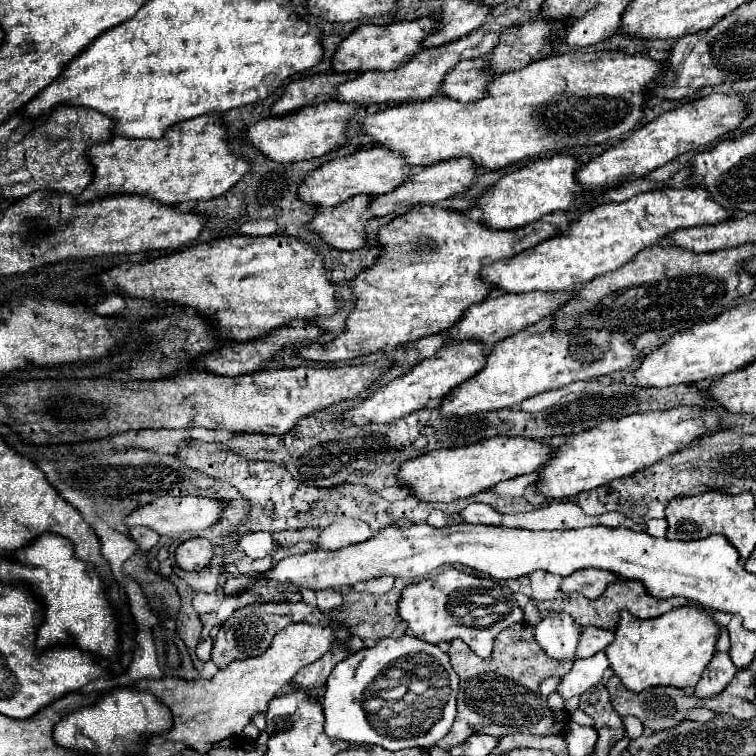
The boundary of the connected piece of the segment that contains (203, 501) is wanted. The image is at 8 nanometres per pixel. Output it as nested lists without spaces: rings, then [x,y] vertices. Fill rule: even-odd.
[[[161,496],[155,498],[151,504],[147,504],[145,508],[133,512],[127,516],[127,526],[147,526],[151,530],[155,530],[161,536],[169,536],[169,538],[179,538],[185,532],[197,534],[201,530],[207,530],[211,526],[215,526],[223,514],[223,510],[227,508],[225,500],[219,498],[203,498],[203,496],[185,496],[185,498],[171,498],[171,496]]]

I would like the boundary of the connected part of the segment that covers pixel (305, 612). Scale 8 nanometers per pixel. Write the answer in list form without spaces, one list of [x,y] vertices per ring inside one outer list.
[[[265,602],[265,604],[249,604],[245,608],[235,610],[229,620],[219,628],[217,636],[215,636],[215,644],[213,644],[213,652],[211,652],[211,660],[215,662],[217,668],[225,668],[229,666],[233,660],[245,660],[245,658],[253,658],[263,654],[273,636],[283,630],[289,624],[295,622],[309,622],[309,624],[329,624],[329,616],[323,614],[317,606],[305,604],[305,602]]]

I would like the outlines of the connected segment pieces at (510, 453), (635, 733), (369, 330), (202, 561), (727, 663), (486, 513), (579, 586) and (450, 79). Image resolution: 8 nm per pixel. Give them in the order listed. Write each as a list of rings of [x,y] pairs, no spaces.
[[[499,436],[475,446],[431,450],[403,466],[399,470],[399,480],[415,490],[415,496],[425,502],[453,502],[459,498],[469,498],[477,492],[485,492],[495,484],[531,474],[545,466],[555,448],[543,440],[533,440],[525,436]]]
[[[625,716],[623,722],[625,722],[625,730],[629,738],[639,738],[643,734],[643,724],[635,716]]]
[[[415,206],[403,216],[397,216],[391,220],[391,224],[383,226],[379,230],[379,244],[381,244],[381,256],[379,262],[365,272],[361,272],[353,282],[351,288],[357,296],[357,308],[347,318],[345,332],[335,338],[329,344],[315,344],[299,350],[299,356],[305,360],[317,360],[317,362],[339,362],[339,360],[351,360],[357,356],[367,356],[371,352],[377,352],[385,346],[397,346],[405,342],[415,342],[423,336],[439,334],[455,326],[459,318],[463,318],[465,310],[473,304],[483,302],[487,296],[491,296],[493,286],[481,278],[481,268],[503,260],[513,258],[535,244],[553,238],[559,234],[559,228],[553,224],[545,224],[545,220],[527,224],[521,228],[521,246],[519,246],[519,230],[493,230],[485,226],[483,222],[467,218],[459,210],[441,208],[441,206]]]
[[[189,538],[175,550],[175,560],[181,570],[201,572],[213,558],[213,546],[207,538]]]
[[[717,652],[713,656],[713,660],[709,662],[709,666],[705,668],[705,672],[695,688],[695,696],[707,698],[707,696],[715,696],[715,694],[723,692],[727,682],[731,682],[731,678],[735,676],[735,672],[737,672],[737,668],[733,666],[731,658],[723,652]]]
[[[469,504],[461,516],[469,522],[469,524],[491,524],[491,526],[499,526],[501,524],[501,514],[497,514],[491,506],[487,504]]]
[[[577,570],[575,574],[563,578],[561,594],[565,598],[583,594],[587,598],[597,598],[609,584],[617,582],[619,576],[609,570]]]
[[[487,58],[459,62],[459,66],[451,70],[451,74],[445,78],[441,92],[459,102],[477,102],[485,98],[487,86],[495,78],[487,72],[487,66]]]

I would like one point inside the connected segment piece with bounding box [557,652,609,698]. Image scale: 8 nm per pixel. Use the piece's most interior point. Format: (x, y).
(588, 672)

